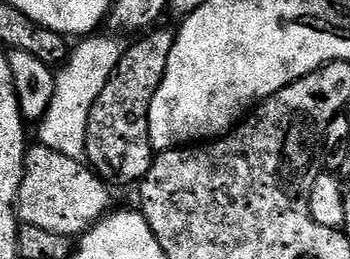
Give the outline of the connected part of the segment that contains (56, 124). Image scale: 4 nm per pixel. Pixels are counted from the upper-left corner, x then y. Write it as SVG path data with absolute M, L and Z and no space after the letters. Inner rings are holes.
M94 34L81 39L71 49L69 57L56 72L55 97L51 99L47 114L37 127L41 147L58 151L68 158L83 161L86 155L86 128L90 112L106 82L113 76L127 48L127 41L120 36ZM124 40L124 41L123 41Z

